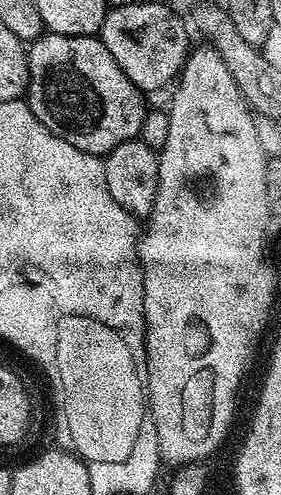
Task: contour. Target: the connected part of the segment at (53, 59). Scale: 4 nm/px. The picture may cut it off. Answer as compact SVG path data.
M46 32L41 38L27 47L28 51L28 93L26 101L34 116L50 128L66 144L74 144L74 148L82 148L82 152L90 152L107 156L115 146L129 142L139 135L146 105L145 95L134 83L128 79L126 72L118 68L114 56L100 43L99 37L87 34L86 36L62 36Z

